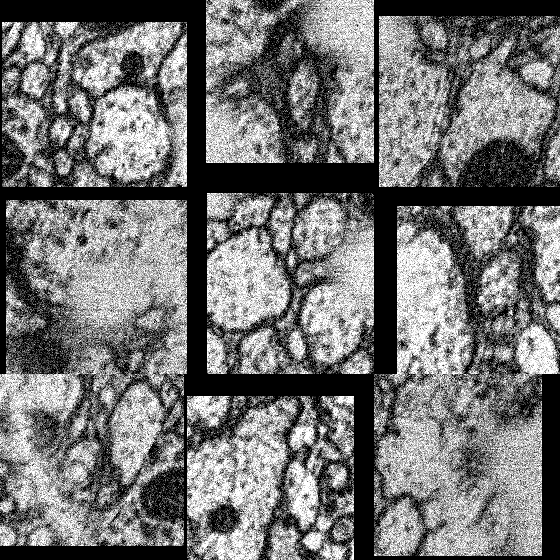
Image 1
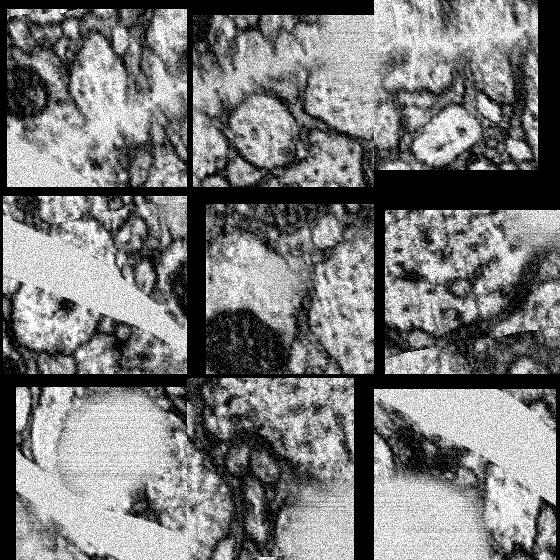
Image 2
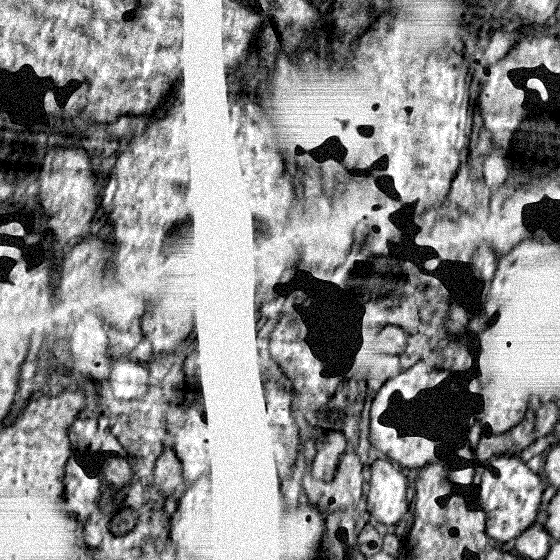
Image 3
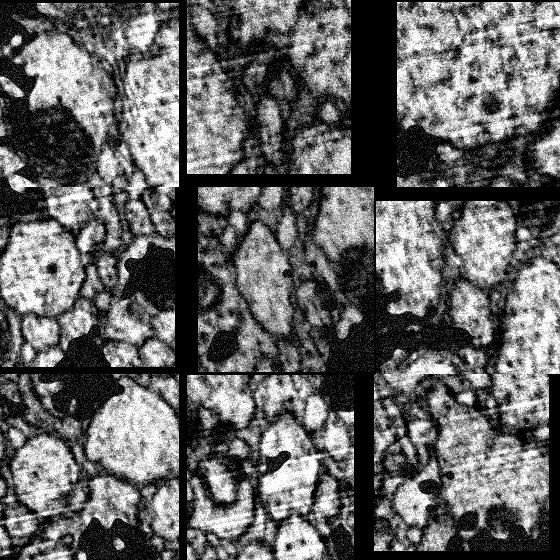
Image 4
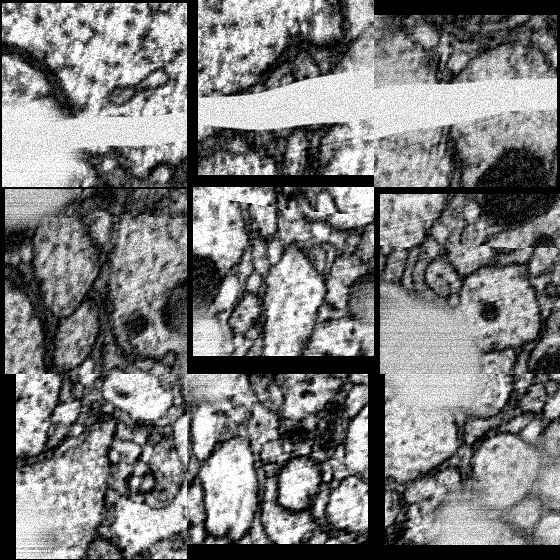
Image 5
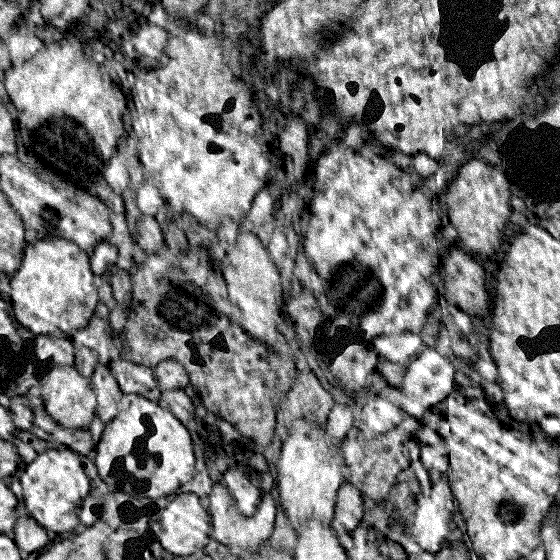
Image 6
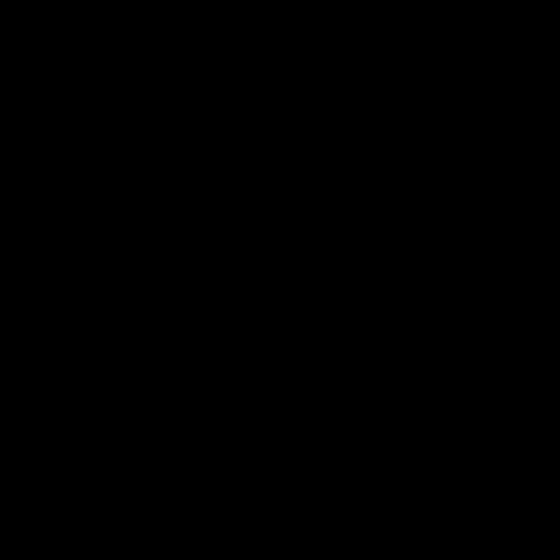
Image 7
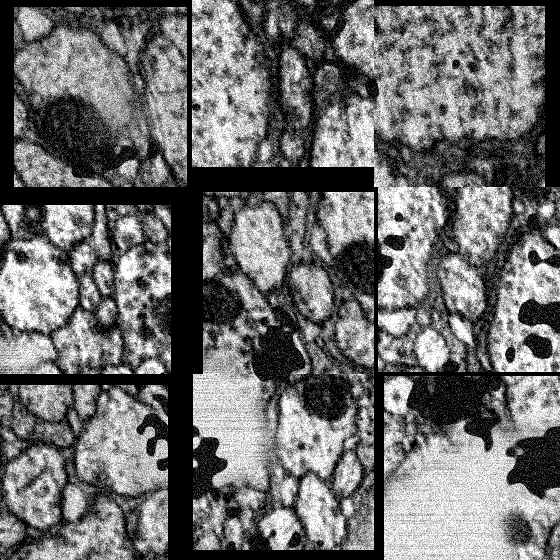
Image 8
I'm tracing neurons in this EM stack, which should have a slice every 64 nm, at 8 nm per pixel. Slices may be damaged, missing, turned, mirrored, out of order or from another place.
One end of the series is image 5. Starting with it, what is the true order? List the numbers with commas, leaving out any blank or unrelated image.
5, 2, 4, 6, 1, 3, 8

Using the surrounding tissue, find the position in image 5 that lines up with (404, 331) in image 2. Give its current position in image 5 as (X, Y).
(171, 164)

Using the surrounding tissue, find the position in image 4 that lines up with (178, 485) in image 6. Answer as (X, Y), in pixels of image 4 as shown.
(168, 470)

